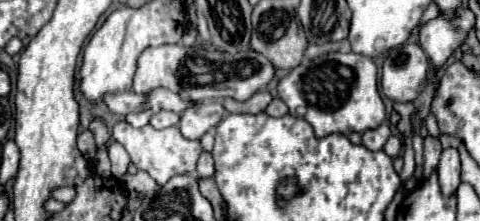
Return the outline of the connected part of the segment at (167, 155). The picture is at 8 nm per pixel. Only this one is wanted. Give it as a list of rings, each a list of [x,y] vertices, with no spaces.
[[[121,121],[113,127],[113,137],[117,143],[121,143],[125,147],[125,151],[129,153],[129,157],[137,165],[137,169],[147,171],[157,181],[159,187],[163,187],[173,175],[193,173],[197,159],[203,153],[201,143],[185,139],[177,127],[169,127],[169,129],[159,131],[159,129],[153,129],[151,125],[145,125],[141,129],[135,129],[129,123]]]

